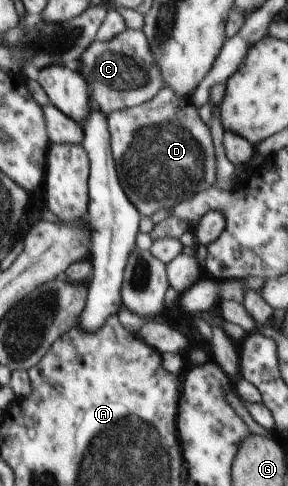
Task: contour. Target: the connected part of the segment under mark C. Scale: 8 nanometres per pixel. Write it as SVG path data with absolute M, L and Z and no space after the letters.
M128 28L112 42L97 39L84 53L79 70L88 81L91 95L106 118L118 111L150 102L166 87L161 68L151 49L151 41L144 30Z

